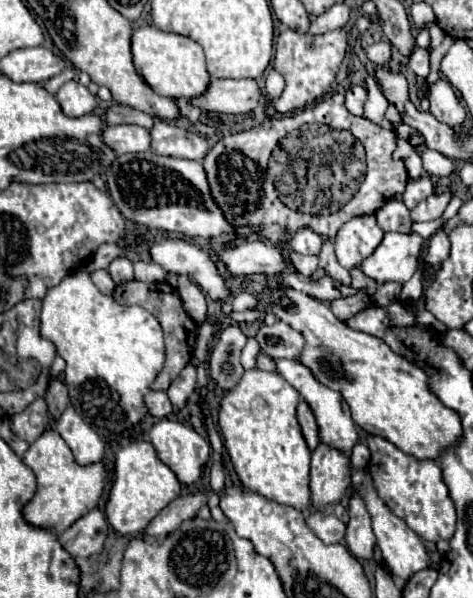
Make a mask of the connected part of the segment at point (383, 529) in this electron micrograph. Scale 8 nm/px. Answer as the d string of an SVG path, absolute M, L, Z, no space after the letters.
M355 470L353 476L351 476L351 480L353 480L353 486L359 486L359 492L363 494L363 498L367 502L367 510L369 510L369 514L373 518L373 532L375 532L377 544L379 544L379 548L383 552L383 562L389 566L389 570L393 574L401 576L403 580L409 580L419 570L429 568L431 554L429 554L425 542L401 518L397 518L395 514L391 514L391 510L381 502L381 498L377 496L377 492L375 492L375 488L371 484L371 476L365 474L363 470Z

